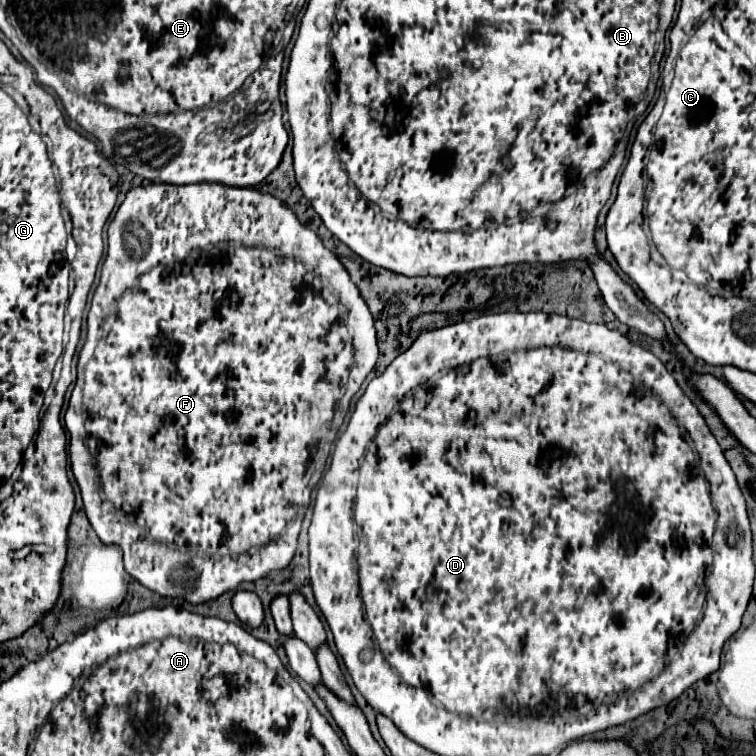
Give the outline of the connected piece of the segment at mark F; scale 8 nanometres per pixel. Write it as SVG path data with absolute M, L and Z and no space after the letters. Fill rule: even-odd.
M145 184L139 188L133 188L127 192L127 198L123 200L123 204L119 206L113 222L109 224L107 230L107 256L101 268L101 280L99 286L93 294L91 300L91 310L87 316L87 336L97 336L97 344L95 350L91 354L91 358L87 360L87 364L83 366L83 384L77 384L77 390L73 392L75 396L69 400L69 408L65 412L65 428L69 430L69 460L71 460L71 470L73 476L81 488L81 496L83 496L83 506L87 512L87 518L93 526L93 530L97 532L97 536L101 538L103 544L117 544L123 550L123 562L125 562L125 570L127 574L131 574L135 580L139 580L143 586L147 586L149 590L161 594L161 596L173 596L173 598L185 598L191 604L201 604L207 600L217 598L219 594L233 590L239 582L243 580L257 580L261 576L267 576L271 570L279 570L285 568L298 546L298 536L303 521L303 512L309 506L309 494L311 488L319 482L323 468L325 468L325 460L329 456L329 448L331 442L349 410L349 402L353 398L353 394L359 390L361 382L365 380L365 376L373 370L379 350L377 350L377 338L375 338L375 326L373 326L373 316L369 312L367 306L363 306L363 298L359 296L357 286L351 282L347 270L343 268L343 264L339 262L339 258L329 252L323 242L319 240L319 236L305 228L295 214L281 204L281 200L273 198L273 196L265 196L259 194L251 188L229 188L229 186L221 186L221 184L189 184L189 186L173 186L173 184ZM97 472L99 476L99 484L101 484L101 498L91 498L91 478Z

